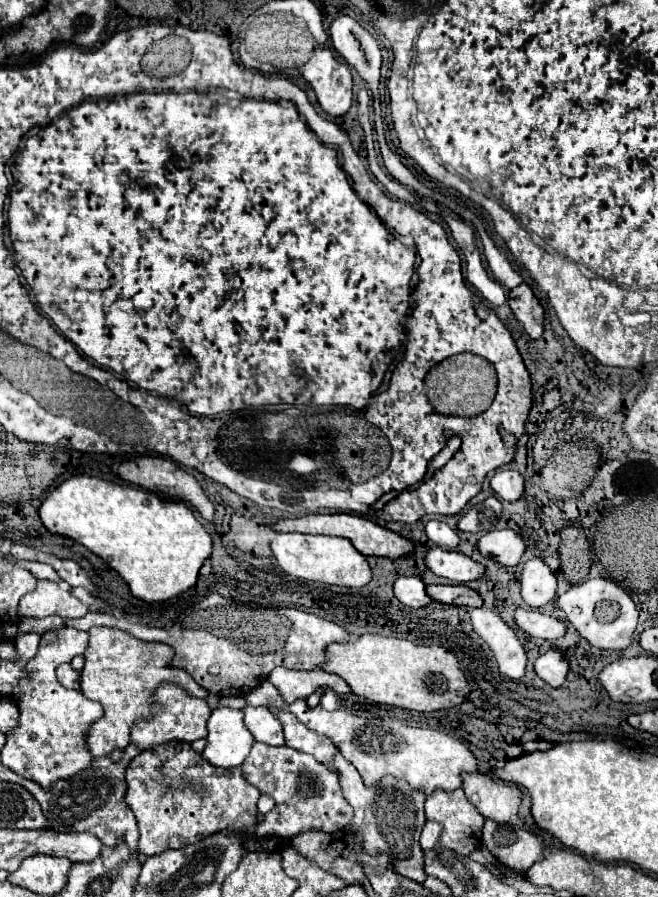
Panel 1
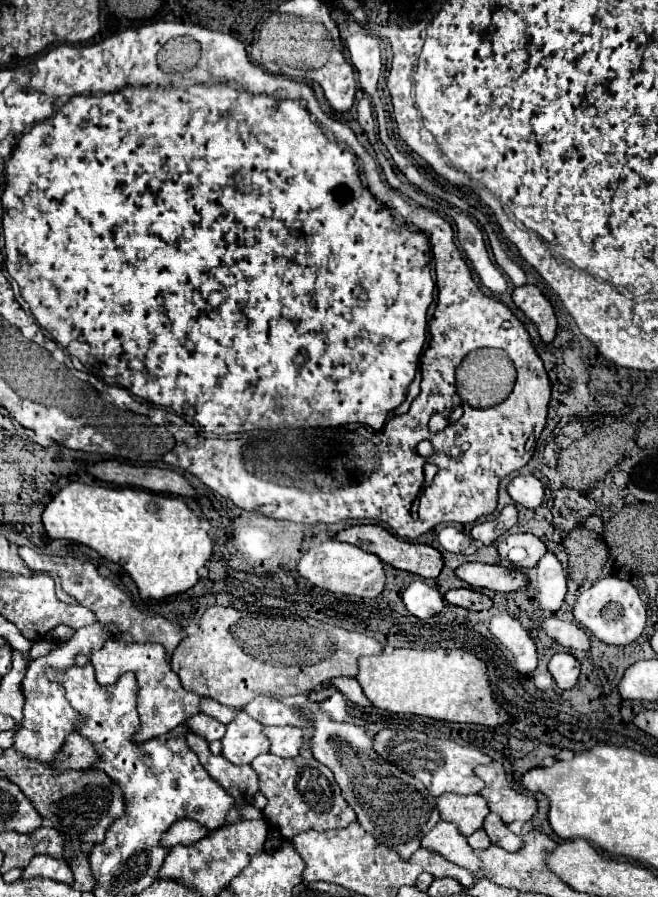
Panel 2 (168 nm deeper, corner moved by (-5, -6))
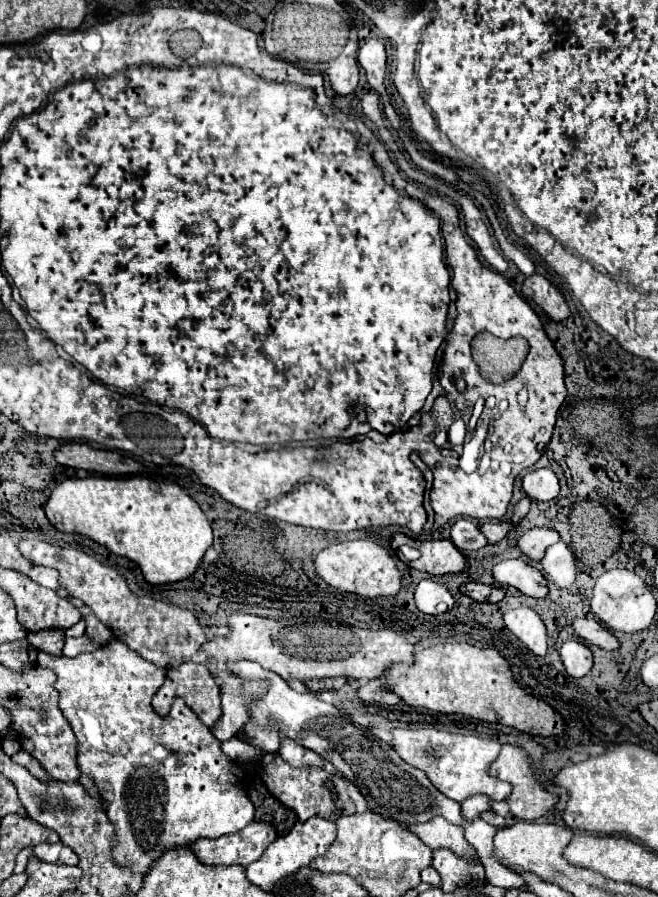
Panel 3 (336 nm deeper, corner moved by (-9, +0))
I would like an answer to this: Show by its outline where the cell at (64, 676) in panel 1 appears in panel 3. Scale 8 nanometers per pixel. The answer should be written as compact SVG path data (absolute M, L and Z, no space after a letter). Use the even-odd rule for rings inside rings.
M113 640L103 648L85 652L75 658L53 656L39 652L37 666L57 674L59 708L69 720L77 742L77 764L81 772L95 780L101 798L107 802L107 818L115 826L113 860L119 866L129 866L133 874L149 874L151 864L167 850L181 848L197 838L219 838L243 830L255 816L253 802L231 774L231 760L221 752L219 740L209 728L189 710L182 698L177 698L167 718L161 718L151 708L151 698L165 680L165 670L147 662L139 652L133 652L123 642Z

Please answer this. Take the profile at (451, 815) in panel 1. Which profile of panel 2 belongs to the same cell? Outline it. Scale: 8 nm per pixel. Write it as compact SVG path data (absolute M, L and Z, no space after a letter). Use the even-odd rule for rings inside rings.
M443 794L437 798L437 808L441 810L443 820L455 822L461 828L463 836L471 836L475 830L479 830L483 826L485 816L489 814L485 798L481 798L479 794Z

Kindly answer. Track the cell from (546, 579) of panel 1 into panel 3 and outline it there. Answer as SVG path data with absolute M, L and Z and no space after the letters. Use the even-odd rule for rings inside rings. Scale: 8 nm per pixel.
M565 542L549 546L541 566L559 588L569 588L575 580L575 556Z

